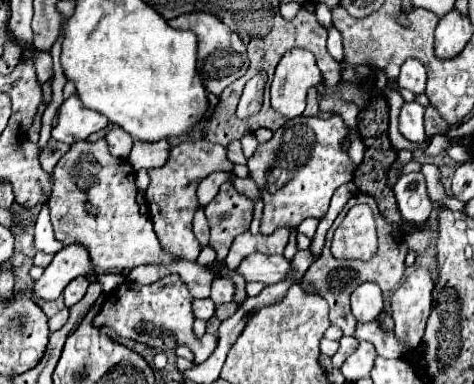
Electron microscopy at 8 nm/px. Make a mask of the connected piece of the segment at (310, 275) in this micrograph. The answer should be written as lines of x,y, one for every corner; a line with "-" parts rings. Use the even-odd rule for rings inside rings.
353,195
347,205
344,206
341,213
338,215
333,225
329,229
325,239
325,249
321,253
321,257
307,269
307,273
303,275
303,279
307,279
307,283
311,283
311,291
309,295
319,295
323,297
327,303
329,303
329,319
331,319
331,325
337,325
345,335
353,335
355,333
355,317
351,315
351,309
349,309
349,297
351,297
351,291
355,291
355,287
359,283
377,283
381,287
381,291
389,291
393,287
399,285
399,281
403,279
405,275
405,257
407,257
407,243
405,243
405,237
395,229
395,227
387,227
387,221
381,217
381,213
377,211
375,207
375,201
373,197
369,195
-
357,203
367,203
371,209
373,209
373,215
375,215
375,223
377,223
377,239
379,239
379,249
377,253
369,259
369,261
361,261
361,259
335,259
331,255
331,243
333,235
337,227
339,227
341,221

